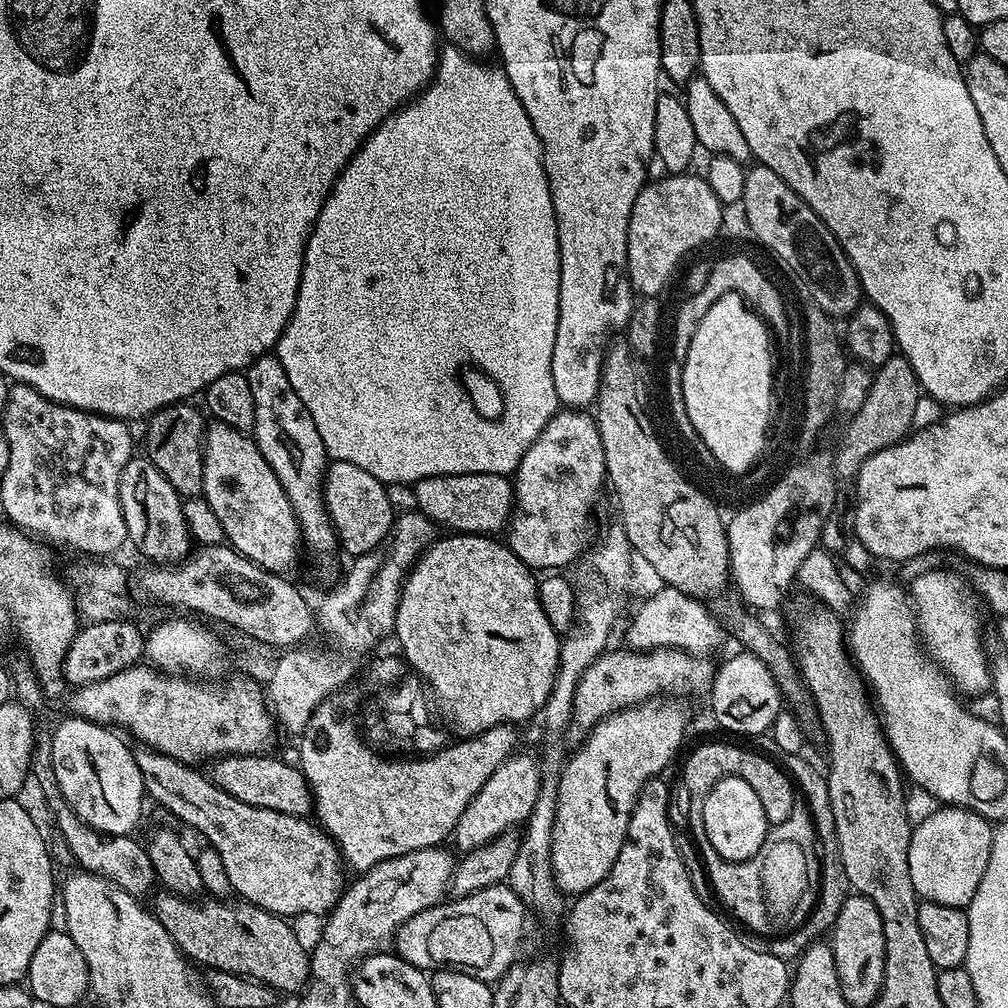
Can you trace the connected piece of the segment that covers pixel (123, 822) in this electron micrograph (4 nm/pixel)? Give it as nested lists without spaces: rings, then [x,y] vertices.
[[[73,715],[72,720],[64,720],[56,729],[51,729],[53,738],[53,756],[51,763],[54,773],[65,795],[66,802],[77,812],[78,818],[106,836],[126,836],[136,831],[136,823],[140,820],[140,811],[146,805],[146,793],[142,774],[138,770],[138,762],[132,757],[132,748],[124,745],[115,736],[111,727],[96,724],[92,720],[84,720]]]

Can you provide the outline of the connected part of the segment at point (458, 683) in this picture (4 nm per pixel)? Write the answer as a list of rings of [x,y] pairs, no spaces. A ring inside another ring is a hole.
[[[444,534],[433,540],[432,545],[420,555],[412,566],[404,580],[404,587],[400,589],[400,601],[396,611],[396,626],[394,629],[394,640],[400,643],[399,651],[406,661],[407,667],[412,668],[421,676],[419,679],[432,687],[444,716],[460,731],[461,737],[467,738],[476,736],[480,732],[490,730],[499,724],[510,724],[520,726],[523,720],[528,720],[532,715],[539,713],[544,707],[546,698],[554,684],[556,671],[560,665],[560,646],[562,643],[561,633],[550,626],[550,618],[542,611],[542,604],[538,598],[538,580],[533,569],[527,568],[521,560],[513,554],[507,543],[496,541],[489,535],[465,535],[465,534]]]

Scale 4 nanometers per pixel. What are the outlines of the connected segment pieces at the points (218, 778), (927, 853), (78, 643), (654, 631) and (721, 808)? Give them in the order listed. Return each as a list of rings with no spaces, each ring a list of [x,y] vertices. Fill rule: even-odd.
[[[273,754],[258,756],[221,756],[211,761],[210,778],[230,798],[258,806],[262,810],[278,810],[282,814],[307,817],[313,811],[312,787],[295,763],[287,764]]]
[[[940,806],[937,809],[913,827],[908,851],[910,882],[914,882],[921,901],[967,909],[974,890],[978,890],[978,882],[982,882],[982,874],[986,874],[986,862],[990,862],[993,825],[969,808]]]
[[[124,619],[88,622],[77,631],[64,659],[64,678],[69,685],[102,682],[102,678],[110,678],[110,674],[118,674],[141,663],[146,652],[145,633],[143,631],[140,633],[138,625]]]
[[[667,586],[657,587],[653,596],[648,596],[636,608],[632,621],[628,624],[629,649],[648,652],[651,648],[681,648],[684,652],[712,654],[712,651],[726,640],[723,627],[712,617],[707,603],[696,600],[693,596],[682,594],[682,590],[674,590]]]
[[[727,776],[712,787],[710,794],[706,794],[702,806],[702,822],[706,826],[706,838],[710,846],[724,860],[732,864],[743,864],[754,858],[767,838],[768,812],[762,810],[762,801],[758,794],[742,778]]]

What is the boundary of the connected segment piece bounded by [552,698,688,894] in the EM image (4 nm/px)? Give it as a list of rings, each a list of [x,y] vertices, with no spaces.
[[[657,698],[646,700],[634,708],[623,708],[610,714],[584,736],[584,745],[567,757],[564,771],[560,774],[558,806],[552,831],[552,869],[556,875],[556,886],[561,893],[579,894],[588,892],[606,874],[622,850],[626,838],[626,826],[630,826],[630,814],[638,802],[640,792],[649,780],[655,780],[660,772],[676,756],[684,731],[688,728],[688,716],[684,713],[685,701],[680,698]]]

